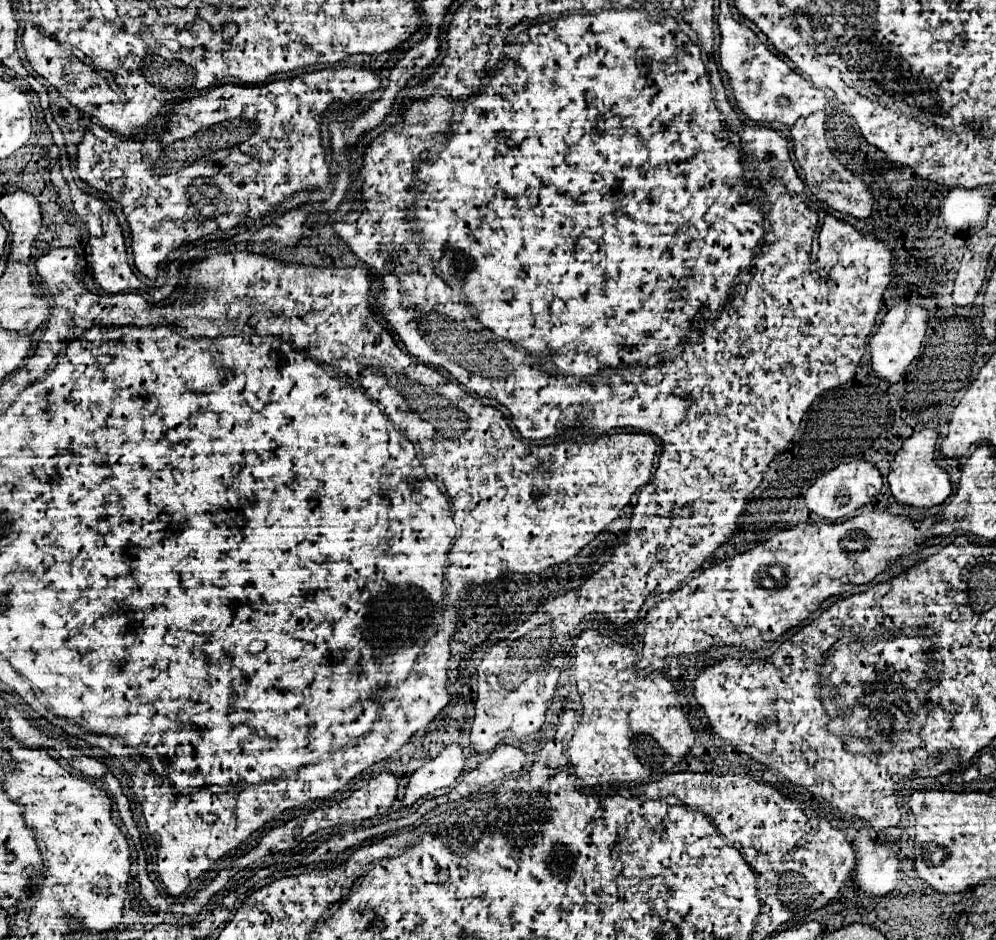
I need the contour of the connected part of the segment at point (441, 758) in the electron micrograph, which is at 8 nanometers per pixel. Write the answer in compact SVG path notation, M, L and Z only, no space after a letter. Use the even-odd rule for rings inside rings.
M455 743L445 747L435 759L431 759L429 763L425 763L421 769L413 773L407 785L403 803L407 801L405 805L411 805L417 799L433 795L439 789L453 787L465 769L465 761L467 761L467 755L461 745Z

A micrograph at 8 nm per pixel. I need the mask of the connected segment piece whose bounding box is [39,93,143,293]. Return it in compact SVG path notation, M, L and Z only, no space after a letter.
M39 93L41 97L41 107L45 111L45 121L49 127L49 131L53 133L53 141L59 145L61 149L61 169L63 169L63 177L67 179L69 187L71 187L71 201L75 205L75 211L81 215L81 219L85 221L87 225L87 231L89 231L89 265L91 265L91 271L93 271L93 277L97 279L97 283L101 285L101 289L105 293L121 293L125 289L135 289L135 287L143 287L139 277L133 273L133 269L129 267L127 263L127 249L125 249L125 237L123 237L123 231L121 231L121 225L115 217L115 213L111 211L111 207L103 201L103 199L97 199L95 195L89 195L87 191L81 191L75 181L73 181L73 173L71 173L71 163L69 163L69 155L65 151L65 141L61 129L57 127L55 121L53 121L52 113L49 111L49 97L47 93Z

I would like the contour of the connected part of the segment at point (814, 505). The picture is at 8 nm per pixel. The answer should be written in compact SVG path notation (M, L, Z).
M849 461L849 463L837 465L833 471L821 475L807 489L805 503L819 517L829 519L829 521L839 521L839 519L849 517L855 509L867 505L875 495L879 495L881 485L883 485L883 477L873 463L869 463L869 461Z

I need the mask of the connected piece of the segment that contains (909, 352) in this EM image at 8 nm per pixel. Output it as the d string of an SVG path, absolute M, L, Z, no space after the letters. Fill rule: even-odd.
M909 301L895 303L887 311L881 327L877 329L877 333L869 341L869 345L871 345L871 367L873 367L875 375L881 379L887 379L891 383L899 381L903 377L907 365L919 355L925 331L927 331L927 309L925 307L921 307L917 303L909 303Z

